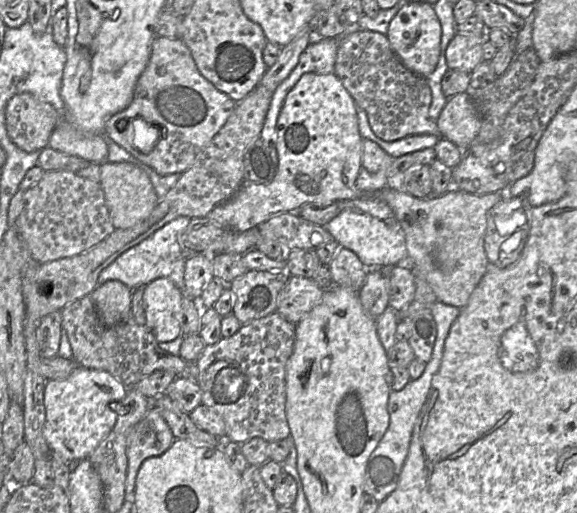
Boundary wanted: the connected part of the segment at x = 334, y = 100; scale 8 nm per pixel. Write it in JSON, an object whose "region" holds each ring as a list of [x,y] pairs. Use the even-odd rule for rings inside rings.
{"region":[[[305,73],[303,74],[297,84],[287,94],[281,112],[277,120],[277,152],[278,152],[278,167],[274,179],[268,184],[259,184],[250,180],[244,179],[239,186],[235,195],[228,201],[214,207],[212,211],[206,216],[211,221],[219,226],[233,231],[241,232],[249,230],[261,223],[269,220],[271,217],[285,212],[291,212],[294,209],[300,209],[303,205],[309,203],[330,205],[340,200],[352,200],[360,196],[374,196],[375,194],[361,194],[356,187],[356,180],[362,168],[362,148],[363,138],[359,132],[357,104],[348,90],[344,87],[343,83],[335,74],[316,74]]]}

